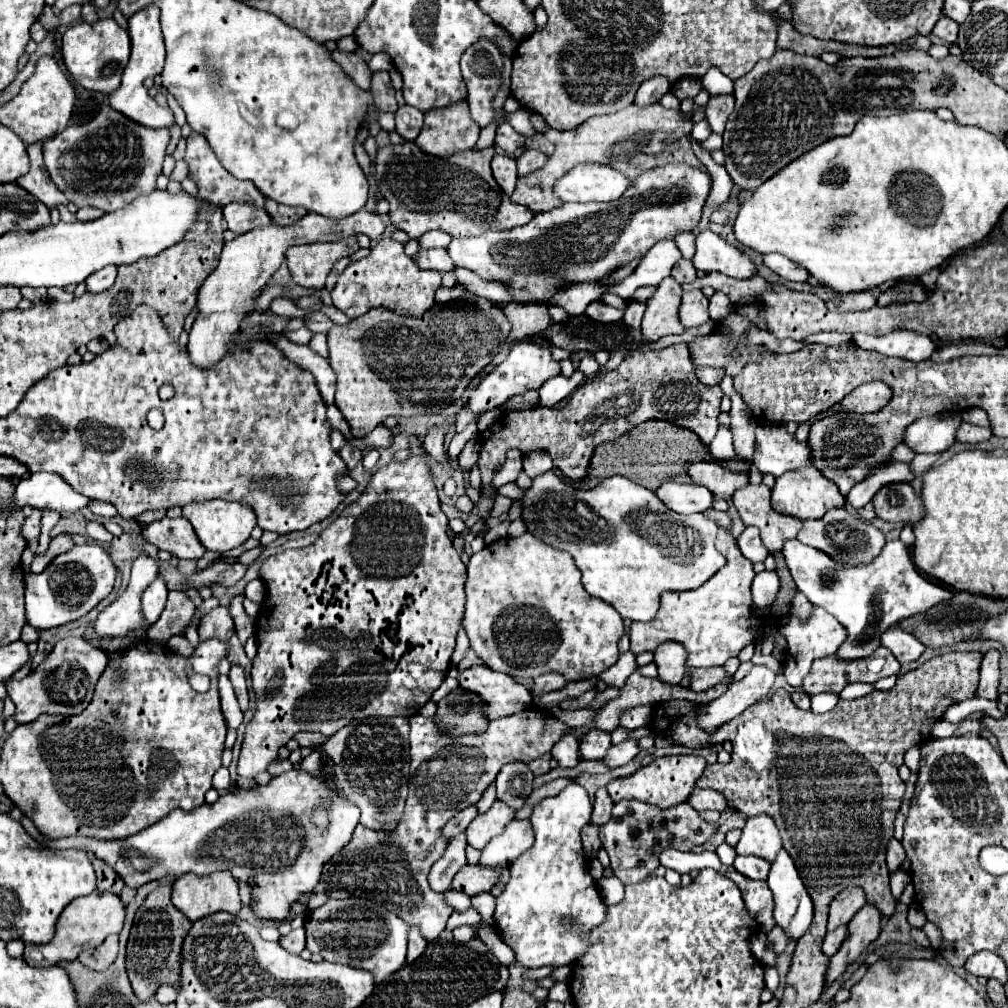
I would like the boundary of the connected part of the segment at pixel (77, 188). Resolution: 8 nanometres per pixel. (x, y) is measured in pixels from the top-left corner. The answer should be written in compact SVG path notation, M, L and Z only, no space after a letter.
M104 104L94 120L68 126L58 136L44 140L44 162L54 184L72 204L78 208L96 206L104 212L114 212L134 198L156 190L156 178L162 172L168 140L168 128L152 130L140 126Z

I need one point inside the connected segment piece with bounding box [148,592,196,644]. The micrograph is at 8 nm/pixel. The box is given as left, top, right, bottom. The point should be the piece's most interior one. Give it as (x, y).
(179, 610)

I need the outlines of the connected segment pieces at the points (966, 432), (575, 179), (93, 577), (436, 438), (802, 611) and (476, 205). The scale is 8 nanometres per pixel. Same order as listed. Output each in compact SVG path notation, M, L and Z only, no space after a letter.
M962 422L956 430L956 442L984 442L992 436L990 428L980 428L968 422Z
M582 164L562 176L554 192L564 202L612 202L618 200L628 186L630 180L610 166Z
M74 546L70 552L56 556L42 574L26 574L26 620L42 630L78 620L112 592L114 578L116 566L100 546Z
M432 428L432 430L428 432L426 440L424 440L424 450L426 450L426 454L428 454L434 462L442 462L442 458L444 458L444 448L442 448L442 444L444 444L444 434L442 434L440 430Z
M796 592L790 602L790 614L796 614L800 618L808 618L810 612L812 612L812 604L808 602L808 598L802 592Z
M406 142L404 146L386 146L378 150L376 162L374 162L374 178L378 182L378 188L382 196L390 202L390 220L398 230L404 230L410 238L420 238L428 230L442 230L448 232L452 238L462 236L478 236L486 230L512 230L516 226L524 226L532 220L532 212L526 206L512 204L512 200L502 194L498 188L490 162L494 156L494 146L486 150L466 150L458 152L450 158L436 158L420 152L414 142Z

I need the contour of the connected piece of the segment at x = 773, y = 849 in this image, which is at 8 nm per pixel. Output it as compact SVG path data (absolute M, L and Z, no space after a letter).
M770 816L748 818L746 826L742 828L742 838L736 846L736 852L740 856L758 856L768 862L774 862L780 850L782 838L774 820L770 820Z

